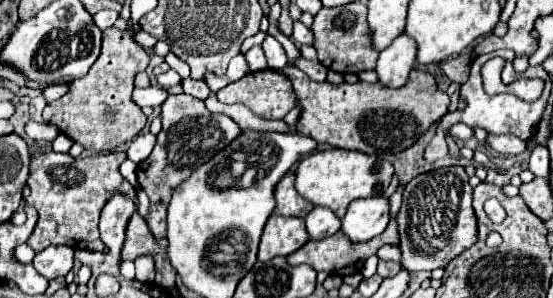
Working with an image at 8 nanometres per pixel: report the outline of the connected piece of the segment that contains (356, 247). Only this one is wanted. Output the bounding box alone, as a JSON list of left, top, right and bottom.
[286,219,398,276]

